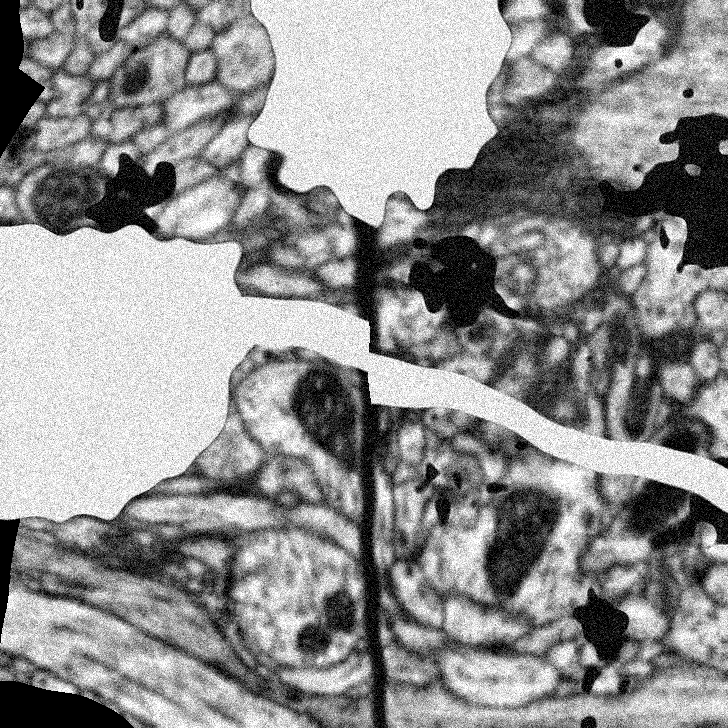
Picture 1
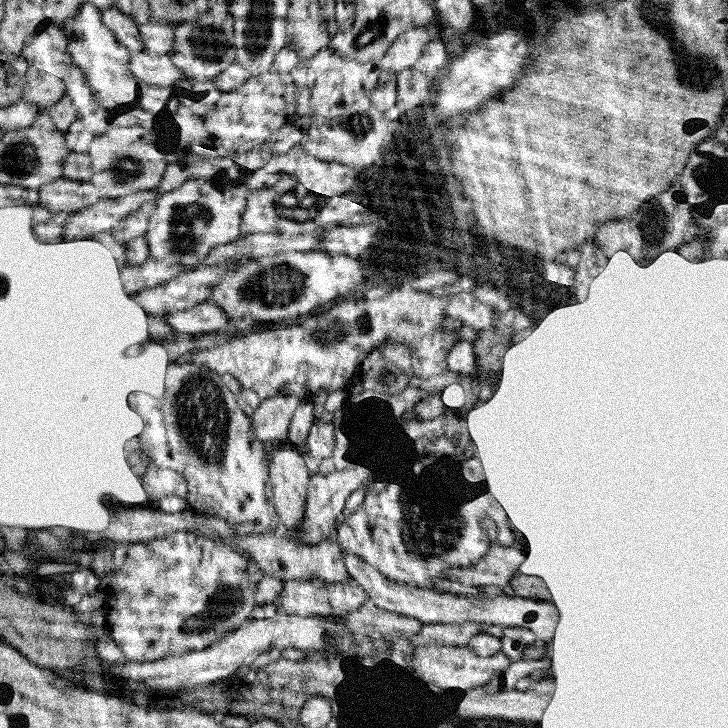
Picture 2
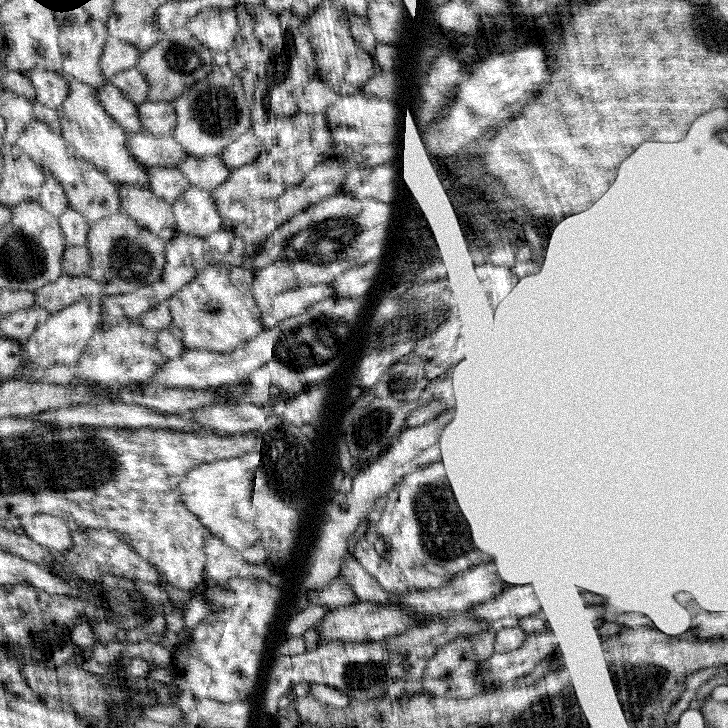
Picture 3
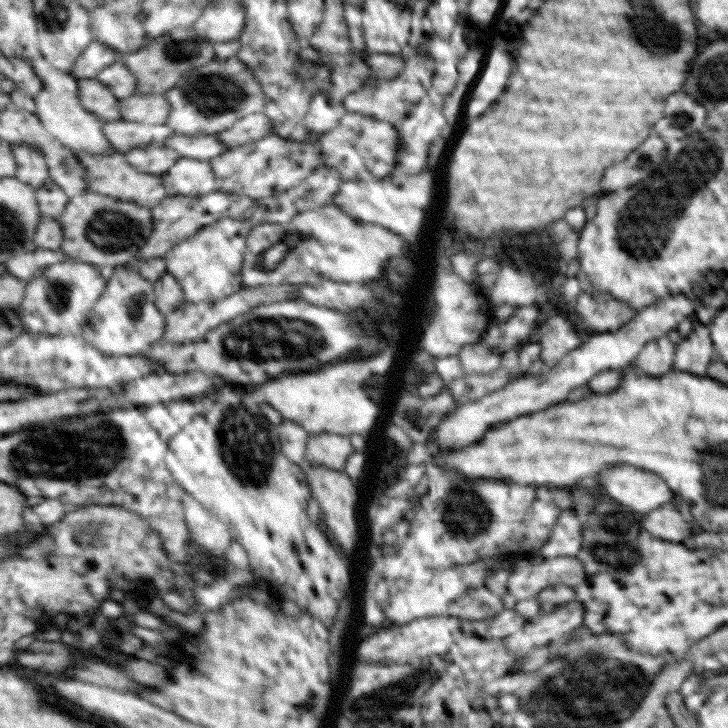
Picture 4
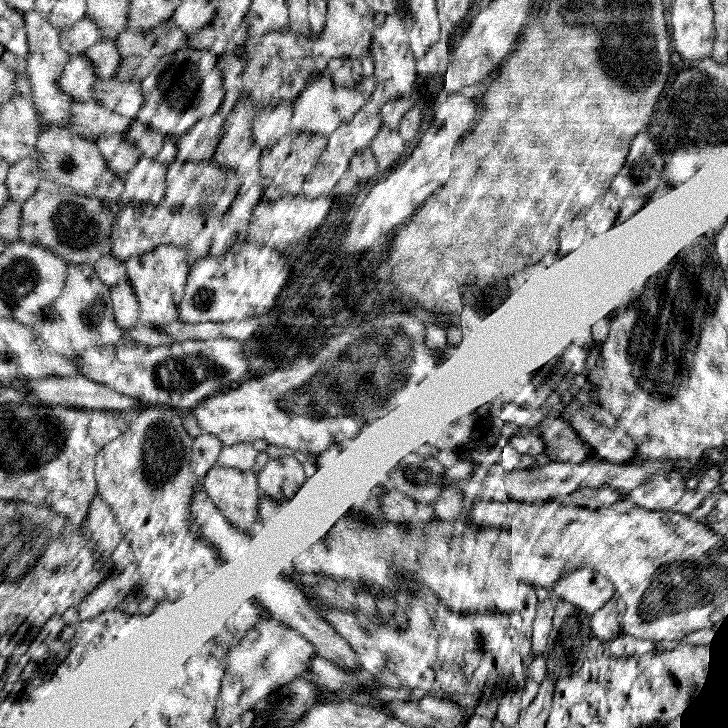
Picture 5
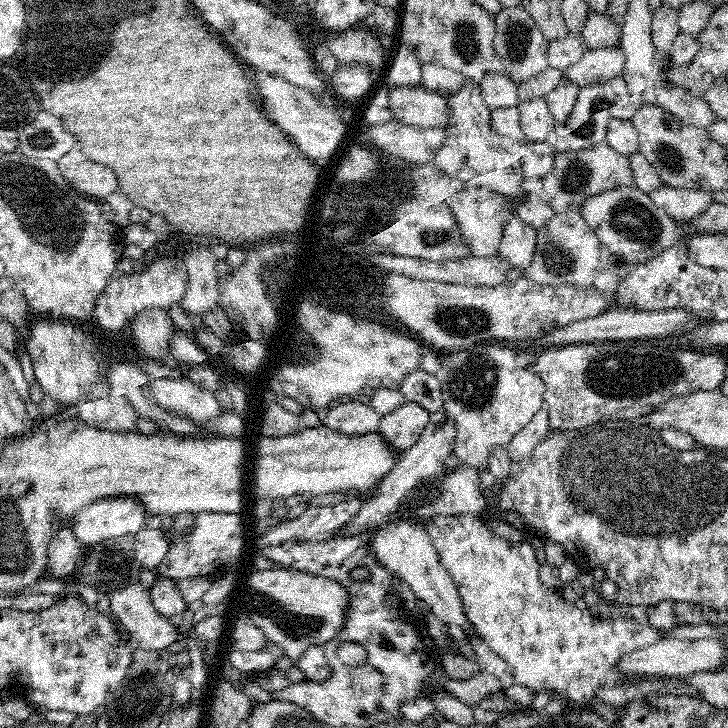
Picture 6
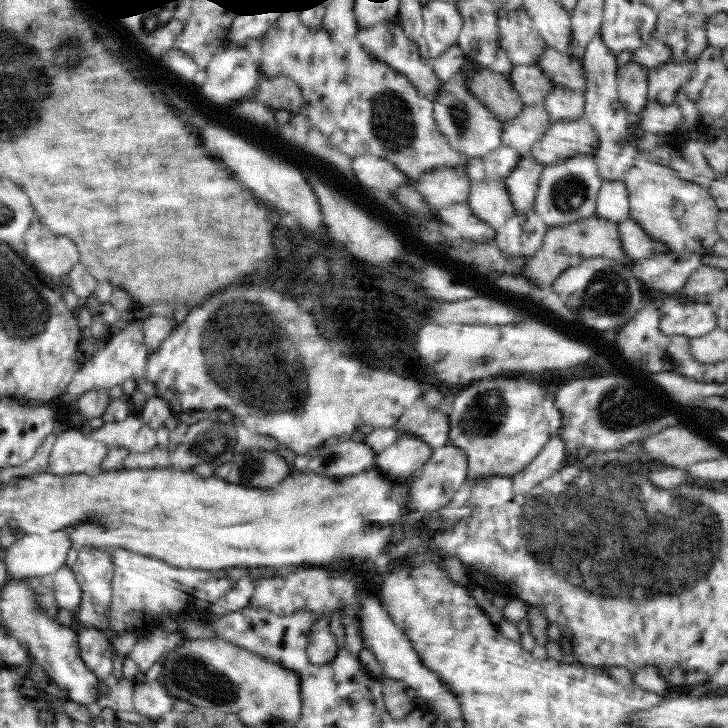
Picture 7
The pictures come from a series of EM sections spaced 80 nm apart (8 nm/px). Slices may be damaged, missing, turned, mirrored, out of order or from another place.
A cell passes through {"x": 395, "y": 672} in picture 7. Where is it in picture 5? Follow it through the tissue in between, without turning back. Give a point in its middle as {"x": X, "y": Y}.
{"x": 270, "y": 655}

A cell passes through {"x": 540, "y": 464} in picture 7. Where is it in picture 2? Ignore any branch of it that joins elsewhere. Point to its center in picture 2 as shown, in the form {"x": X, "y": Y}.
{"x": 157, "y": 482}

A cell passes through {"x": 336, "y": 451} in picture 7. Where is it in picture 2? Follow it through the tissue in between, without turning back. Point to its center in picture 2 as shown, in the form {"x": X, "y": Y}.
{"x": 322, "y": 441}

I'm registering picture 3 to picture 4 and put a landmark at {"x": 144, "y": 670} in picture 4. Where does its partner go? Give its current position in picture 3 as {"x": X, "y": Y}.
{"x": 155, "y": 690}

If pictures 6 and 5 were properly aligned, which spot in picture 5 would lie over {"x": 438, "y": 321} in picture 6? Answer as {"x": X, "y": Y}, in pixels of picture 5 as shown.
{"x": 191, "y": 379}

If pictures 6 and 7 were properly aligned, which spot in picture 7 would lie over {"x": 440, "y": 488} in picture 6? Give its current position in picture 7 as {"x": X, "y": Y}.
{"x": 399, "y": 542}

